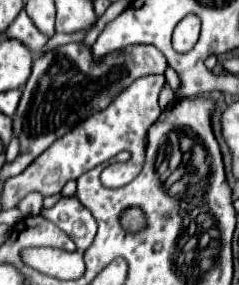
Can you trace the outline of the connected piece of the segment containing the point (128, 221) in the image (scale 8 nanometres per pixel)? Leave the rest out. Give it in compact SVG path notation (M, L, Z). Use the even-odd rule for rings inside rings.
M127 207L121 213L121 225L127 233L141 233L147 227L147 217L141 207Z

